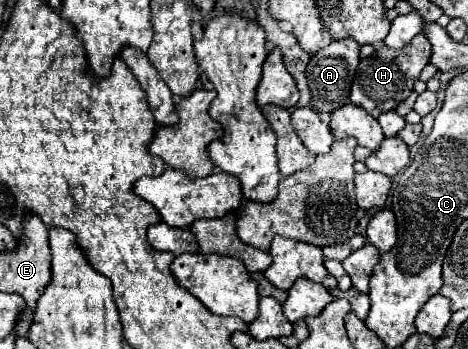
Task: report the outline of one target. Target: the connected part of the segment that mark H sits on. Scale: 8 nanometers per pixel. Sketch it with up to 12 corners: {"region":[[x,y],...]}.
{"region":[[417,34],[379,44],[357,66],[349,96],[373,118],[395,110],[429,64]]}

